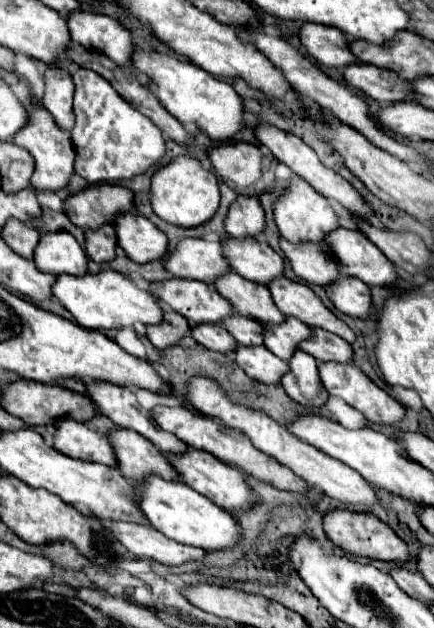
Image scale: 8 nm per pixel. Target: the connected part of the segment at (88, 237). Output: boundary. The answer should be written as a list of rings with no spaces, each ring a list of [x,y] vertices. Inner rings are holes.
[[[111,225],[111,227],[103,227],[103,231],[85,231],[85,249],[87,255],[97,263],[111,261],[117,249],[115,227]]]

